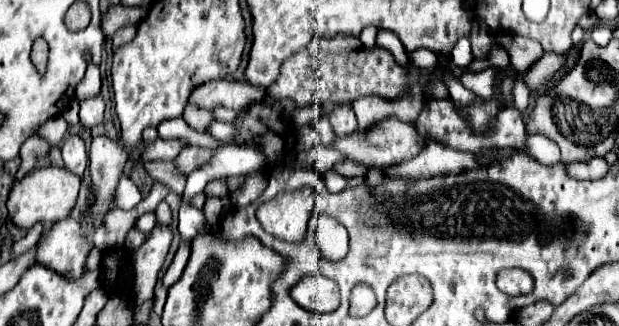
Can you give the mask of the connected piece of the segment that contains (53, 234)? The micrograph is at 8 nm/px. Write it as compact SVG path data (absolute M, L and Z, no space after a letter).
M83 184L80 187L80 191L77 197L77 202L68 219L64 221L58 221L58 223L52 223L48 225L38 243L36 243L36 261L38 263L48 263L48 267L56 267L56 271L60 271L62 275L76 275L82 277L84 275L84 261L86 261L86 255L90 253L88 247L92 247L92 241L90 239L84 239L84 235L80 235L80 221L82 219L82 211L86 208L86 201L90 194L91 184Z

